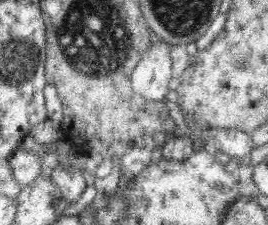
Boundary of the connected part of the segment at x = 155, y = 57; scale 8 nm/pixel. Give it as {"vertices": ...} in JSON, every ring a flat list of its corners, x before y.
{"vertices":[[163,40,155,42,145,53,145,57,141,57,139,65,132,69,132,88,149,103,162,103,169,91,169,81,173,77,170,47]]}

